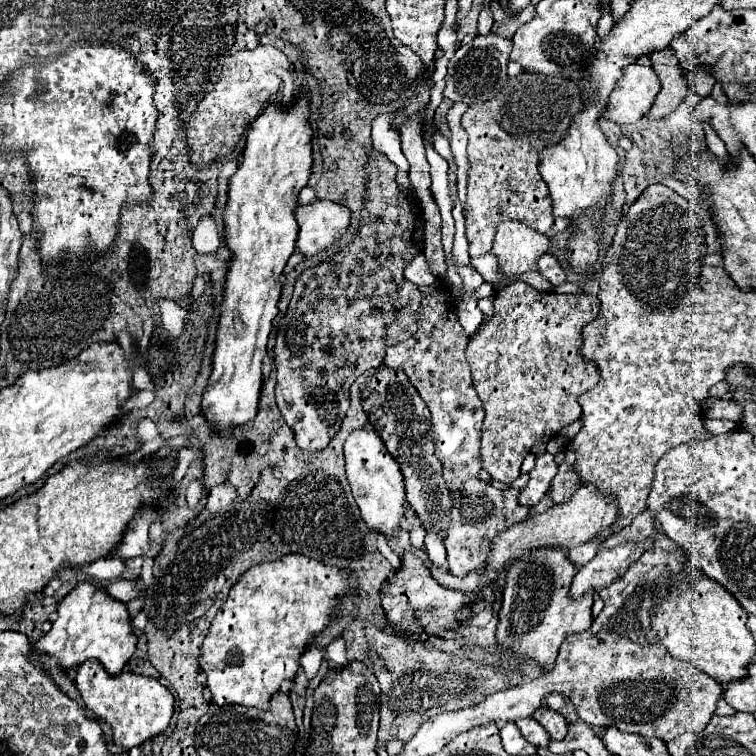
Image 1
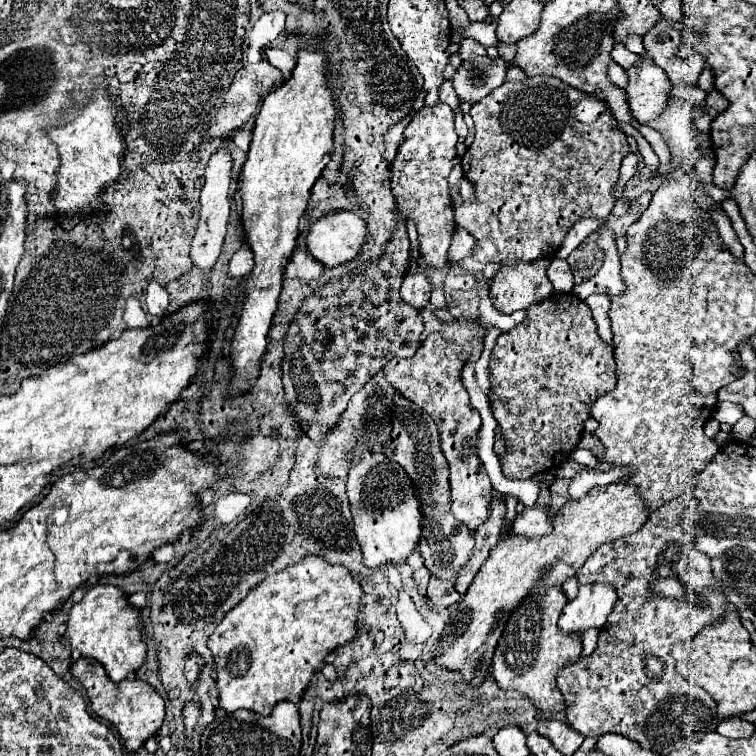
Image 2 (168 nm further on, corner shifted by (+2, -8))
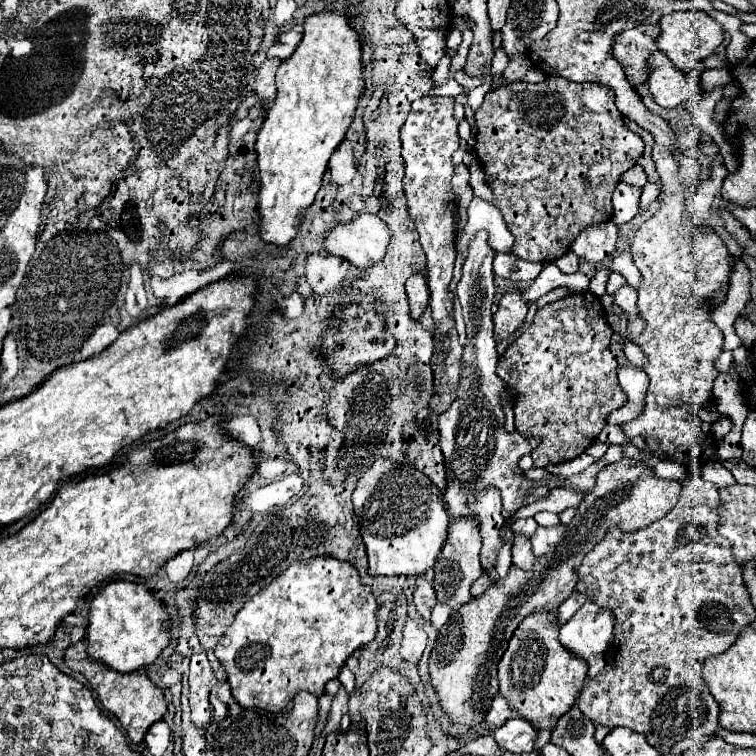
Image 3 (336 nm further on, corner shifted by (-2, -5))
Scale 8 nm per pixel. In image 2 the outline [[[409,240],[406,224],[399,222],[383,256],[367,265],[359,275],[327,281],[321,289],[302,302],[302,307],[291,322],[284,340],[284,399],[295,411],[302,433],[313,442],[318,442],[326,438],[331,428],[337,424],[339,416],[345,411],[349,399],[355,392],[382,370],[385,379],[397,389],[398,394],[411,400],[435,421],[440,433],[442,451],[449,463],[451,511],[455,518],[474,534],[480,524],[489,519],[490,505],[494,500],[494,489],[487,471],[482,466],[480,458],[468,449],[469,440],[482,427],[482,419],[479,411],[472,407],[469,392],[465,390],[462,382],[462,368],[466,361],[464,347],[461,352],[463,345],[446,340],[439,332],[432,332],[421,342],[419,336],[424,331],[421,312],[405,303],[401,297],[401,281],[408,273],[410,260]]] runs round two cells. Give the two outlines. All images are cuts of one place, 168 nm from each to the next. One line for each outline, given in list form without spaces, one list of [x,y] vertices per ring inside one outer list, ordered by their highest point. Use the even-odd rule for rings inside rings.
[[[399,222],[383,256],[367,265],[359,275],[327,281],[321,289],[302,302],[302,307],[287,330],[282,362],[284,399],[295,411],[302,433],[313,442],[326,438],[345,411],[349,399],[376,373],[380,373],[393,357],[409,358],[415,355],[420,346],[419,336],[424,331],[421,312],[405,303],[400,294],[401,281],[407,275],[409,267],[409,240],[406,224]]]
[[[432,332],[420,343],[415,355],[393,357],[382,371],[398,394],[411,400],[435,421],[442,451],[449,463],[451,511],[474,534],[480,524],[489,519],[494,489],[480,458],[468,449],[469,440],[482,427],[482,419],[479,411],[472,407],[469,392],[462,382],[462,368],[466,361],[462,346],[446,340],[439,332]]]

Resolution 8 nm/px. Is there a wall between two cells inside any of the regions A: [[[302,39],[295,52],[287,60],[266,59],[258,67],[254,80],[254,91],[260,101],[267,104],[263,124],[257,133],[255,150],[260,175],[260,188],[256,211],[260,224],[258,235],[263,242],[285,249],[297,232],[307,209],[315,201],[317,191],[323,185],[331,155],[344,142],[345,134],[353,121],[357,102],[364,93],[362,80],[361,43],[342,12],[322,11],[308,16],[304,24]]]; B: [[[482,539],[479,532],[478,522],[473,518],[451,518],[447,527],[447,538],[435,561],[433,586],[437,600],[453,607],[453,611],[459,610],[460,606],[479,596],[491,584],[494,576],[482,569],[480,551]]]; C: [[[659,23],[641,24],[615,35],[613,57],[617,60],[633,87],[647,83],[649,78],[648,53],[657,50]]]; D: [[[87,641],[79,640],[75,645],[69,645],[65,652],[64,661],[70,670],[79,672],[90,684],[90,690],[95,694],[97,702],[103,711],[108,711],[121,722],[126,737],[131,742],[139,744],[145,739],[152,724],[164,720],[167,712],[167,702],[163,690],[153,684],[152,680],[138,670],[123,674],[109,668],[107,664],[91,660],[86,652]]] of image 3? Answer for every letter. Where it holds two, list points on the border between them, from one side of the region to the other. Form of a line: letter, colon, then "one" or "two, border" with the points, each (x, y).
A: two, border (282, 61), (275, 73), (274, 98), (268, 102)
B: two, border (482, 569), (470, 586), (469, 593), (472, 596)
C: one
D: one

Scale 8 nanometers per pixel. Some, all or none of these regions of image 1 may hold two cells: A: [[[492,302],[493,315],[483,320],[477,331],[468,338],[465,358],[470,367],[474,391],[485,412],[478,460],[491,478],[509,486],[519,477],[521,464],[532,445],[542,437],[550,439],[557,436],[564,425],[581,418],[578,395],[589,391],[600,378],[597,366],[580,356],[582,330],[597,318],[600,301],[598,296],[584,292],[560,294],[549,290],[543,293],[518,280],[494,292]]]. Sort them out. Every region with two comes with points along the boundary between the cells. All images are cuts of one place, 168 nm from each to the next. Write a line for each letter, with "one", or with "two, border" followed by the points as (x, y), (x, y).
A: one

